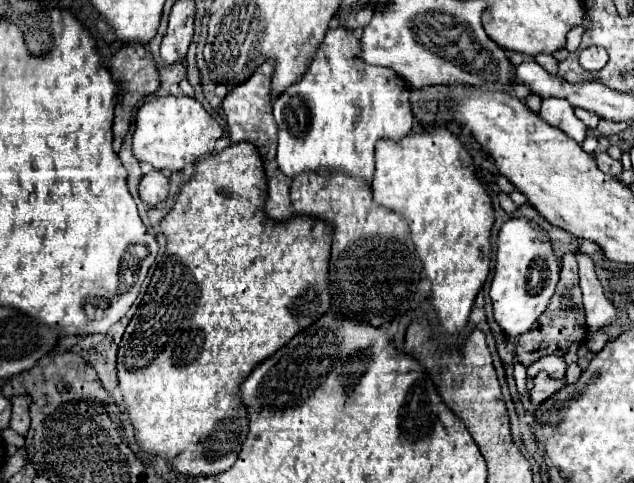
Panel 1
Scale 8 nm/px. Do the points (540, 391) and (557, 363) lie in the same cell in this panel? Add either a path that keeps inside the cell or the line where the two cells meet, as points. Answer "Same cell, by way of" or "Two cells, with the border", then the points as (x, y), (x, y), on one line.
Two cells, with the border (533, 379), (541, 371), (544, 371), (547, 372), (547, 375), (551, 376), (554, 380), (564, 380)

